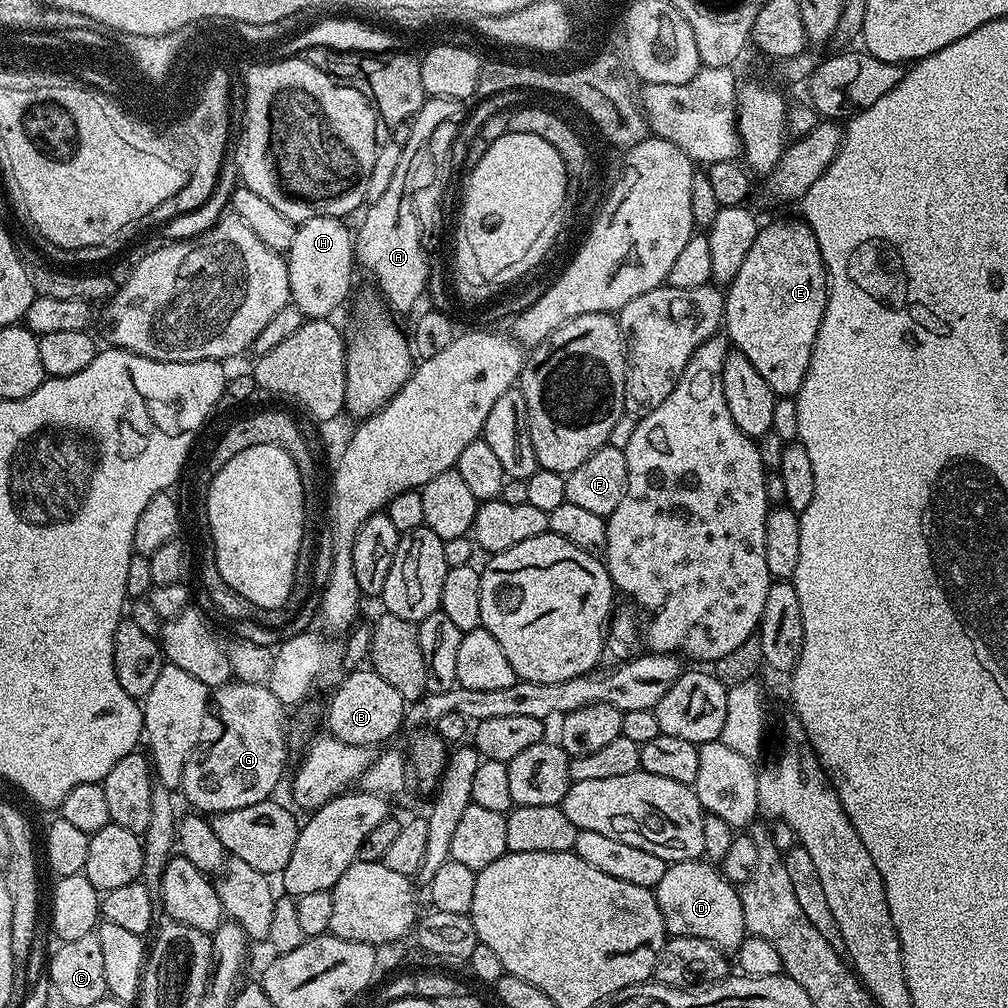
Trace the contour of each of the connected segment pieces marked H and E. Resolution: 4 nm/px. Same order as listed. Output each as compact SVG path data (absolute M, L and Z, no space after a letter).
M338 216L310 218L296 225L294 242L286 253L290 278L291 303L302 310L305 318L322 320L331 317L344 304L352 288L352 268L357 267L354 232Z
M800 218L776 220L768 225L765 223L754 238L754 246L750 246L746 254L746 262L742 262L742 270L738 270L732 283L727 285L722 328L731 347L750 358L754 370L762 374L766 386L774 390L777 398L795 397L796 391L802 386L827 301L828 271L824 269L822 250L818 250L818 242L810 226Z

